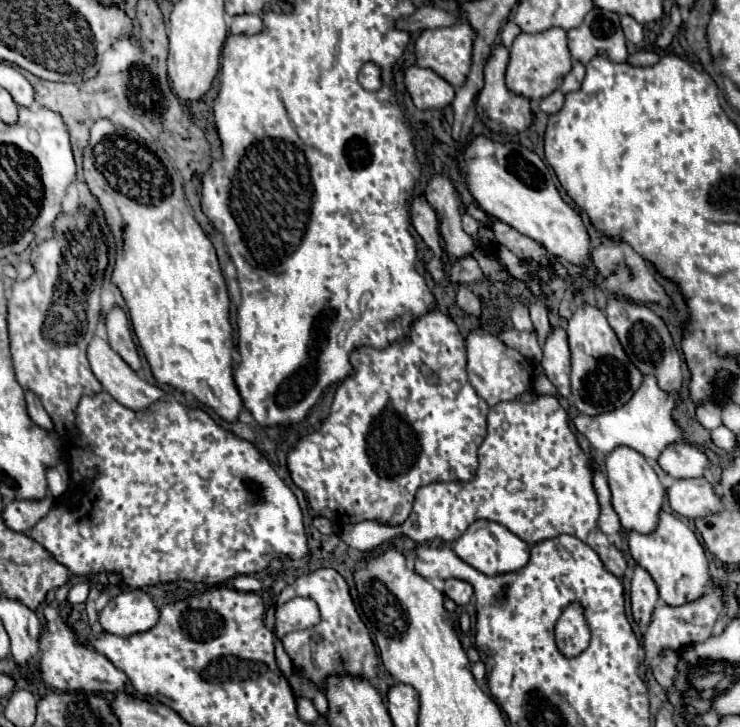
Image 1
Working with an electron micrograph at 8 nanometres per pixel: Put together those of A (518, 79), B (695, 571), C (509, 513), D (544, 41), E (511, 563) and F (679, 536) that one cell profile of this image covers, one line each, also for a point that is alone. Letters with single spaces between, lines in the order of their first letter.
A D
B F
C
E

